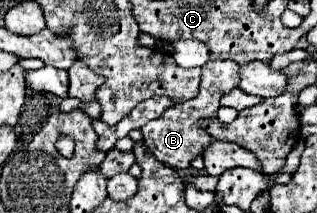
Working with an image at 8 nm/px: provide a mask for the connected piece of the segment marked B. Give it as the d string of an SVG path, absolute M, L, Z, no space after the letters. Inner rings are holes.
M230 60L206 62L202 66L202 82L200 82L198 96L188 102L180 102L178 106L166 110L166 114L162 114L162 118L142 126L144 144L156 156L158 162L162 162L170 168L188 168L190 162L202 154L204 146L208 146L212 142L212 136L204 134L204 130L198 126L198 122L208 116L216 116L216 112L220 108L220 104L218 104L220 96L230 92L238 84L238 68L240 66Z

